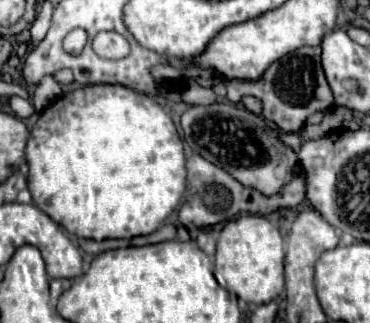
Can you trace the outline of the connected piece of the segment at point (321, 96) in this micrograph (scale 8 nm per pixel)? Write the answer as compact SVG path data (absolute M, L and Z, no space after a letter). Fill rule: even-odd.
M299 48L281 60L273 62L259 82L227 82L227 100L239 104L243 96L255 96L263 104L263 116L275 122L285 132L299 132L309 116L315 112L327 112L333 104L333 92L321 68L321 48Z

